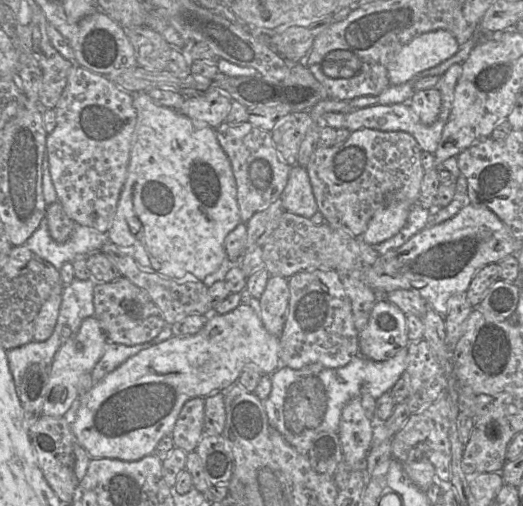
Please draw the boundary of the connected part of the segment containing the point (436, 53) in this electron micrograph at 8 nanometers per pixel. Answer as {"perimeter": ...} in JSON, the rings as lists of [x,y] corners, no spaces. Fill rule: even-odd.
{"perimeter":[[[435,30],[414,37],[387,66],[390,85],[401,85],[424,70],[451,58],[459,50],[455,37],[446,30]]]}

